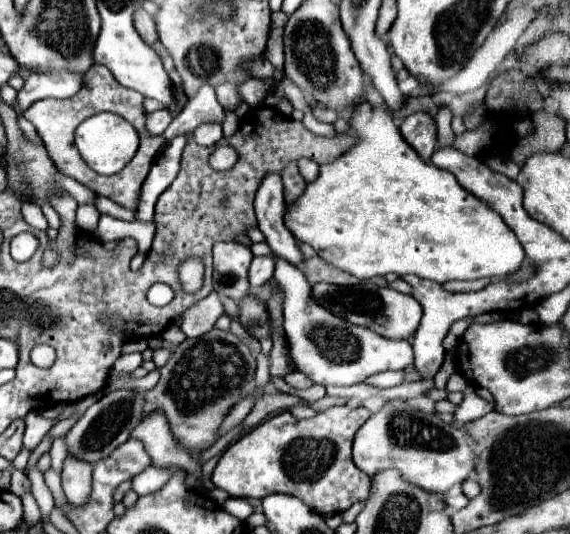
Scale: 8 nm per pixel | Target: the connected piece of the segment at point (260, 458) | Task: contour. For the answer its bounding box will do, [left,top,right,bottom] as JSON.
[212,404,370,514]

